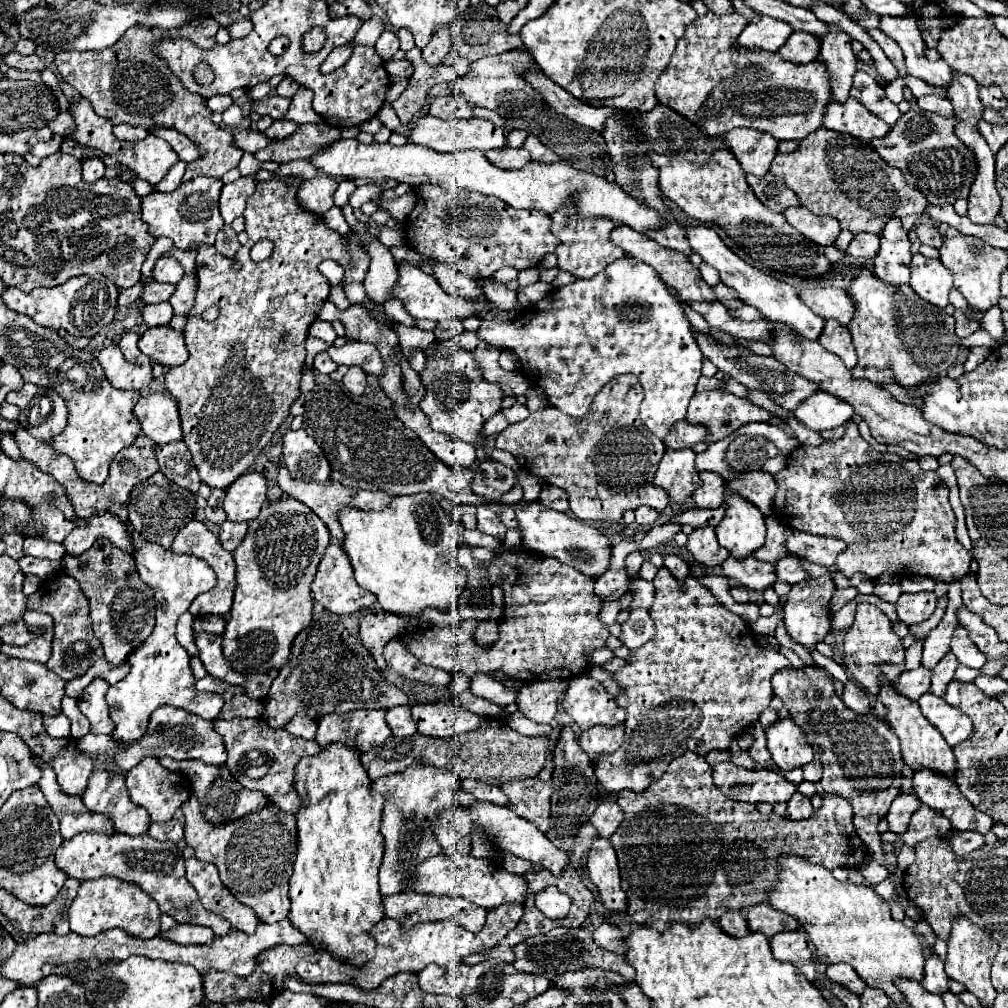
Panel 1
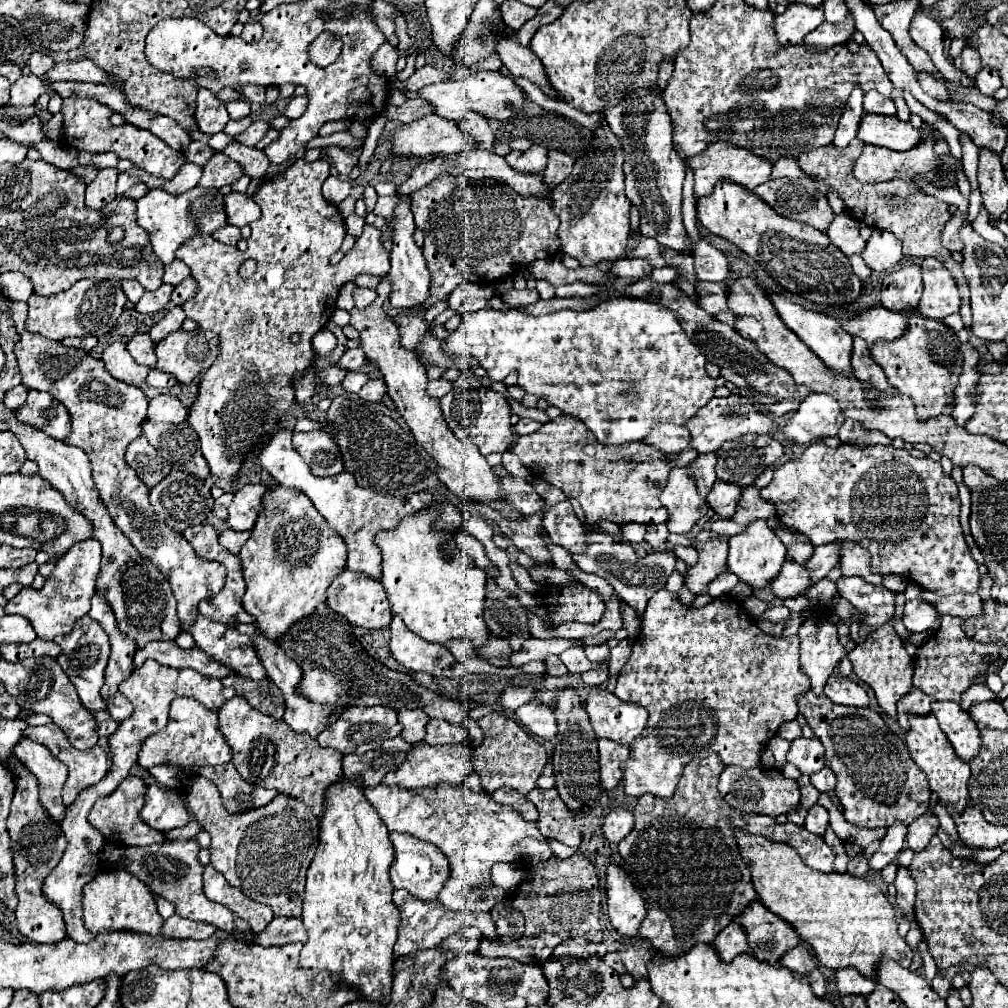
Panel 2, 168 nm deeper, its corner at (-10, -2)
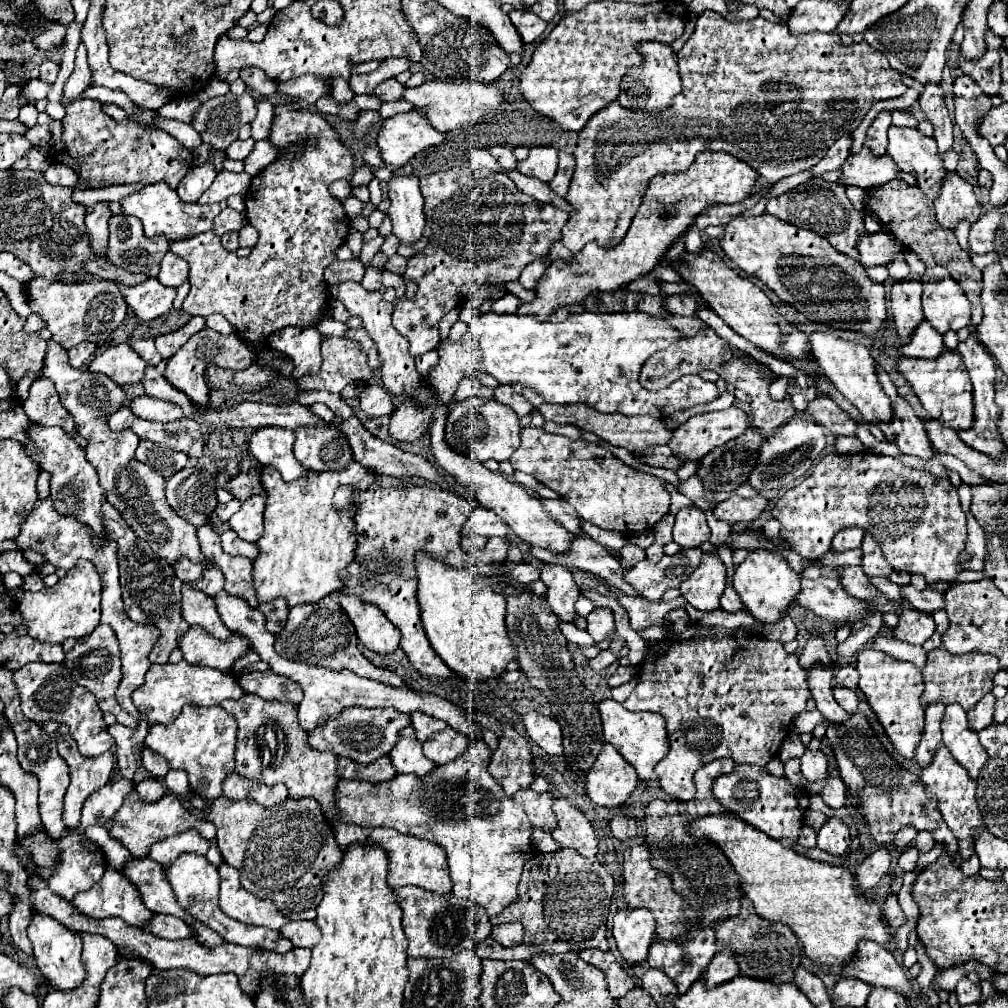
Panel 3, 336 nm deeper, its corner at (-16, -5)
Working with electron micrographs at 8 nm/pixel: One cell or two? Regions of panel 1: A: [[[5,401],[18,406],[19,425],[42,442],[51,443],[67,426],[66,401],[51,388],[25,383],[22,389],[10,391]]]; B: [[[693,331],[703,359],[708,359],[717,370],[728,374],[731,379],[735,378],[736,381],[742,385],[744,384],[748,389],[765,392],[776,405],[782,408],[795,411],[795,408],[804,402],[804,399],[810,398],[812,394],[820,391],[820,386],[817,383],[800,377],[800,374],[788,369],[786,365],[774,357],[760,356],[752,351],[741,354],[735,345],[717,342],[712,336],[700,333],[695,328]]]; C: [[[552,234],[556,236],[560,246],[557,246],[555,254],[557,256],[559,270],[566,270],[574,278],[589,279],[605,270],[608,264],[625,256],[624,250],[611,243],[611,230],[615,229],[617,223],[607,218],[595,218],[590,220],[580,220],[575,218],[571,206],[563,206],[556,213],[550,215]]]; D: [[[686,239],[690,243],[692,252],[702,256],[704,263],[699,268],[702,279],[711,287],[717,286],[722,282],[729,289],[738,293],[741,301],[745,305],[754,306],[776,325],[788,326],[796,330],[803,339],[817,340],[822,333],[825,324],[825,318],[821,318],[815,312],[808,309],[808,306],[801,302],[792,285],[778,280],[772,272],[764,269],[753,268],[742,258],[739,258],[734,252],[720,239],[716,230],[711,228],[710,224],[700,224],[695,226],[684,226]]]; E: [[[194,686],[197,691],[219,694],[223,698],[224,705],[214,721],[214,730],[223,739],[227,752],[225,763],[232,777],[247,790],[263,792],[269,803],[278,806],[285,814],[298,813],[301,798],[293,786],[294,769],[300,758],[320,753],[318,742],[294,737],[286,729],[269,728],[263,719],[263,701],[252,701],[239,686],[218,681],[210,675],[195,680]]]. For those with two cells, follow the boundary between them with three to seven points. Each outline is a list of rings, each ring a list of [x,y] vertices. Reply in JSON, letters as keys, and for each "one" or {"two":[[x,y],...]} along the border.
{"A":"one","B":"one","C":"one","D":{"two":[[704,263],[711,265],[717,271],[721,281]]},"E":{"two":[[262,717],[234,717],[228,720],[216,719]]}}

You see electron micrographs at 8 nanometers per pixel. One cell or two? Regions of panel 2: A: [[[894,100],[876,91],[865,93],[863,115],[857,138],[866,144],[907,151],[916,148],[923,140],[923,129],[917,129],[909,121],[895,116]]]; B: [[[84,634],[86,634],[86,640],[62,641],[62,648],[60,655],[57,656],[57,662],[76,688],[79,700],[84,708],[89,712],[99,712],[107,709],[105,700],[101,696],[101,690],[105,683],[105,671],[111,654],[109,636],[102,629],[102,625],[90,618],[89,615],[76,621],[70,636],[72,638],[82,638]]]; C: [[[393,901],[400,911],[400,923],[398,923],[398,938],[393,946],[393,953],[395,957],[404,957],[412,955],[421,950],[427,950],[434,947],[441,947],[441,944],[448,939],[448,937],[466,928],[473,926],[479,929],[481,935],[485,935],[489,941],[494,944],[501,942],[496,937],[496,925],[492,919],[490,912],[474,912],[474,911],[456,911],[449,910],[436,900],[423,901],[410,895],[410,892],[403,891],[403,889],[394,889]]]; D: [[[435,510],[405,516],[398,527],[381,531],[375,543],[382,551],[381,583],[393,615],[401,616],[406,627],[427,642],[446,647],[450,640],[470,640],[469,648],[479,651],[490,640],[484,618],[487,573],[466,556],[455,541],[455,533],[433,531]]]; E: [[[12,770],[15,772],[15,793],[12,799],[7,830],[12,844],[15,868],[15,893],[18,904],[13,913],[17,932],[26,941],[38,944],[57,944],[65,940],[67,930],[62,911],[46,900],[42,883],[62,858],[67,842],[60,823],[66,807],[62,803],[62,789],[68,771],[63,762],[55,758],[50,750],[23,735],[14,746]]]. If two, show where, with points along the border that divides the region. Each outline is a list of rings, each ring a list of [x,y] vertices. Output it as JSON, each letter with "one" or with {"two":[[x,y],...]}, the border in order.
{"A":{"two":[[863,113],[879,113],[894,115]]},"B":"one","C":"one","D":"one","E":{"two":[[13,758],[16,758],[33,775],[37,781],[39,804],[59,823]]}}

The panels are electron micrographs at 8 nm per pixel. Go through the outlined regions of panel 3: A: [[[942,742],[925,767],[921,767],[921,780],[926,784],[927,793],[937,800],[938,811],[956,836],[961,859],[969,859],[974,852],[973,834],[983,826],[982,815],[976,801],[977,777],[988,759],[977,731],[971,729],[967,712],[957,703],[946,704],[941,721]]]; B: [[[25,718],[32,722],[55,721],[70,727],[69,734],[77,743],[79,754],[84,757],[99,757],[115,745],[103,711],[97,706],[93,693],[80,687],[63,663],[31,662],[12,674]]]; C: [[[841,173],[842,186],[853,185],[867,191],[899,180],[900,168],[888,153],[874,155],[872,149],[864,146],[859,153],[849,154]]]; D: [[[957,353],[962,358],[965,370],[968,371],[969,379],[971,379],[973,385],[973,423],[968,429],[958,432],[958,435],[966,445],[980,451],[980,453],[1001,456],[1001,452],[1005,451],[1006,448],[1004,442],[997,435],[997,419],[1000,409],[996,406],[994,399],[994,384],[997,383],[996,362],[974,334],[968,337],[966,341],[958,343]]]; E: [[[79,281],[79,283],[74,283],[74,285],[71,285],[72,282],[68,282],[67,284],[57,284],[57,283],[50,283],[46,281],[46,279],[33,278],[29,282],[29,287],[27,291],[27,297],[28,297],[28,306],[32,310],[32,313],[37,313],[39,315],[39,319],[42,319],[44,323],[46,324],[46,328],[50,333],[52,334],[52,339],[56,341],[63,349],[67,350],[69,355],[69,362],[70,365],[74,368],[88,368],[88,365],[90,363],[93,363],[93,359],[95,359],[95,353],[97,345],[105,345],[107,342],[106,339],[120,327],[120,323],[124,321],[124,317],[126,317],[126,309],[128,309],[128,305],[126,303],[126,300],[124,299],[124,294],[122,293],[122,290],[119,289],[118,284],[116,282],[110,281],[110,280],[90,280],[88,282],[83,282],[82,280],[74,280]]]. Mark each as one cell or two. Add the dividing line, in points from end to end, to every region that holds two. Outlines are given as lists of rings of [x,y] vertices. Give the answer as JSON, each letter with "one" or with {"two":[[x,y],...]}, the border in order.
{"A":{"two":[[942,741],[951,756],[976,780]]},"B":"one","C":"one","D":"one","E":{"two":[[96,346],[89,340],[84,340],[67,350]]}}

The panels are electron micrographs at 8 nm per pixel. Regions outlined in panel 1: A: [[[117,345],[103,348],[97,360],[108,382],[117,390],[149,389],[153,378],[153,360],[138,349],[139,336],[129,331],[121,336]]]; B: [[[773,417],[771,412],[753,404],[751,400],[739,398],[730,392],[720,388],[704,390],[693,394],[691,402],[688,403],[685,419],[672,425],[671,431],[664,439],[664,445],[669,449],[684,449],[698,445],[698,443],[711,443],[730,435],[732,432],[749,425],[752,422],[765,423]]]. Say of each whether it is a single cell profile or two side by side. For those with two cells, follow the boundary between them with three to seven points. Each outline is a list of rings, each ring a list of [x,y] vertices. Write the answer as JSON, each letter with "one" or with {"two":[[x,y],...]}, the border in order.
{"A":{"two":[[118,345],[121,354],[130,363],[149,363],[151,365]]},"B":{"two":[[684,419],[703,425],[707,430],[706,437],[708,442]]}}

